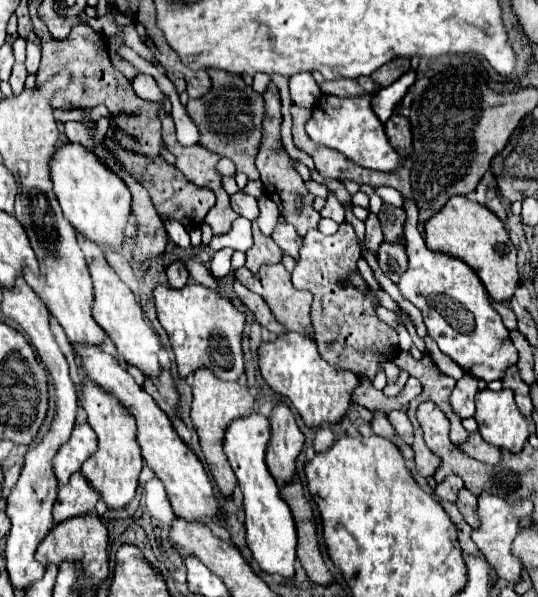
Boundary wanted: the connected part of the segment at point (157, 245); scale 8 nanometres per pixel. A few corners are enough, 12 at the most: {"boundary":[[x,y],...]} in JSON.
{"boundary":[[100,145],[96,155],[132,191],[138,223],[138,261],[156,257],[168,243],[166,227],[148,193]]}

